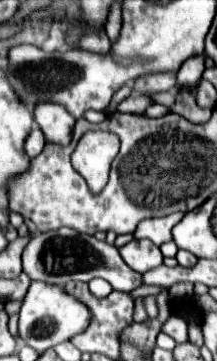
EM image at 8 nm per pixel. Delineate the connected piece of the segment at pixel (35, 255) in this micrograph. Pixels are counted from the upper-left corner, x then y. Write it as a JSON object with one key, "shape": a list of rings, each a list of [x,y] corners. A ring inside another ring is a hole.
{"shape":[[[70,227],[36,233],[24,249],[22,267],[30,279],[44,281],[50,285],[60,285],[60,287],[66,285],[68,281],[86,281],[88,283],[90,279],[96,279],[96,277],[106,279],[112,285],[112,289],[126,291],[126,293],[130,293],[142,285],[142,279],[140,279],[142,275],[132,271],[122,261],[120,253],[114,245],[108,245],[106,241],[98,241],[92,235],[82,235]]]}

